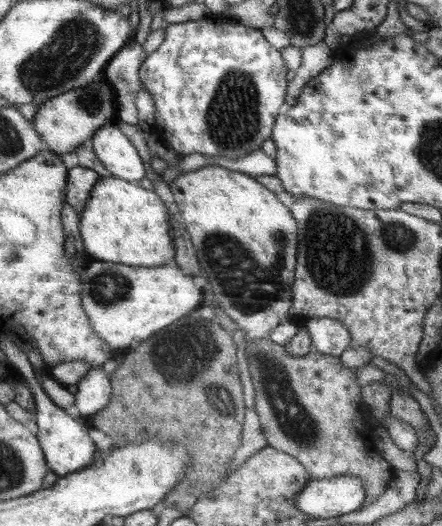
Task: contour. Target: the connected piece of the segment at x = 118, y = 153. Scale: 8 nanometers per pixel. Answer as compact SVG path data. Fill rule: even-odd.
M116 122L109 123L103 128L95 131L92 136L93 152L99 158L99 162L103 164L107 171L111 172L110 176L127 180L127 182L138 183L145 178L145 162L137 153L137 149L131 143L131 140L119 129Z

